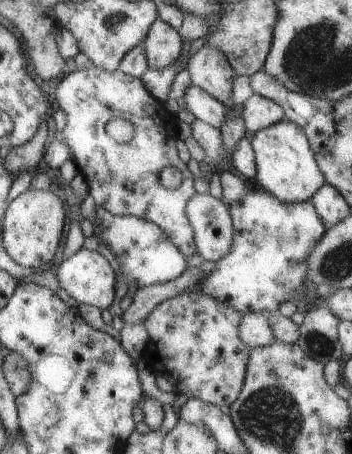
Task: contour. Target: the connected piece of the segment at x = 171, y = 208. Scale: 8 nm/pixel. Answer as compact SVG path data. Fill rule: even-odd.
M100 67L75 71L56 87L55 99L67 116L63 130L65 143L79 172L88 181L95 204L117 217L132 215L155 222L182 251L186 262L196 263L194 229L186 214L187 202L196 193L195 179L188 165L178 157L177 116L151 94L141 79L119 68L114 72ZM112 118L124 118L132 123L136 134L130 142L119 143L106 134L106 122ZM166 167L177 168L182 173L183 181L178 188L162 186L159 174Z

